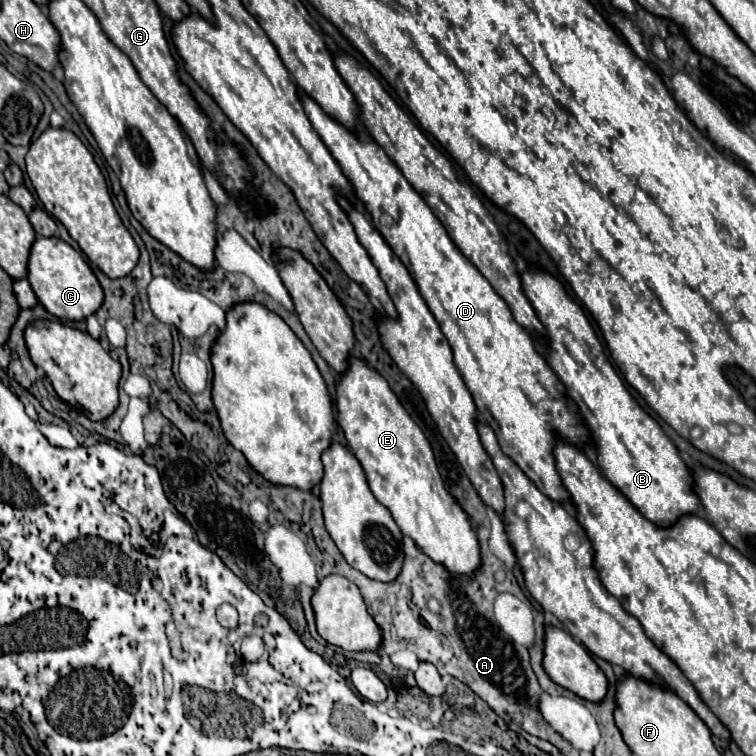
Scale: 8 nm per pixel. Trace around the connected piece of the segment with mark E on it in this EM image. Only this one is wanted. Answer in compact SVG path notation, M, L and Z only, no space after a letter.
M352 359L336 391L336 419L368 477L374 497L388 507L400 531L410 537L424 555L450 573L472 577L482 567L476 531L470 525L468 513L444 487L428 439L404 411L386 379L364 361Z

